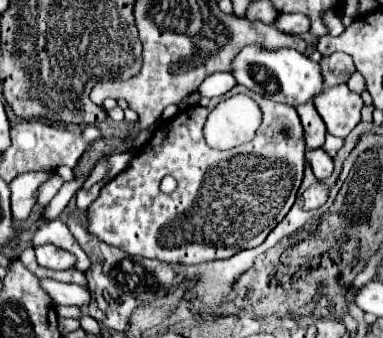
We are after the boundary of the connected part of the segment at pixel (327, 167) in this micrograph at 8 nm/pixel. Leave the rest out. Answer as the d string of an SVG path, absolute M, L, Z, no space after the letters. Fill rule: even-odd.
M309 149L305 157L319 181L327 179L333 173L333 159L323 149Z

